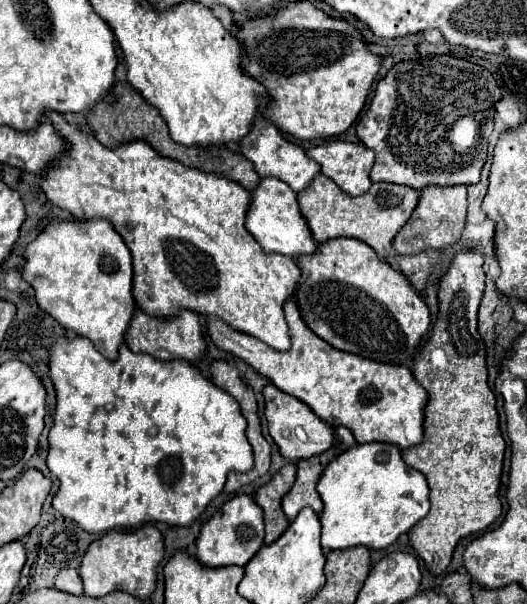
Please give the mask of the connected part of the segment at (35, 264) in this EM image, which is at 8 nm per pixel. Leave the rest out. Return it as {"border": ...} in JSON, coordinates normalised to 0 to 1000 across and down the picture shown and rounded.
{"border":[[[205,363],[99,366],[49,409],[38,449],[61,472],[68,502],[83,515],[121,545],[171,561],[197,591],[220,594],[254,515],[250,425]]]}

